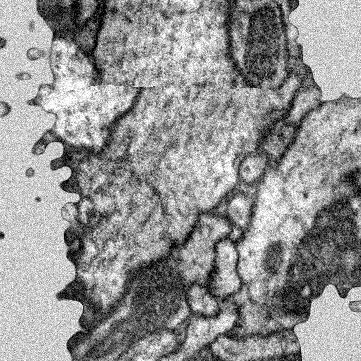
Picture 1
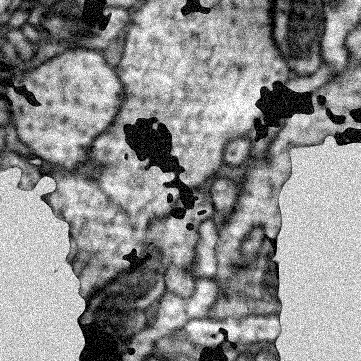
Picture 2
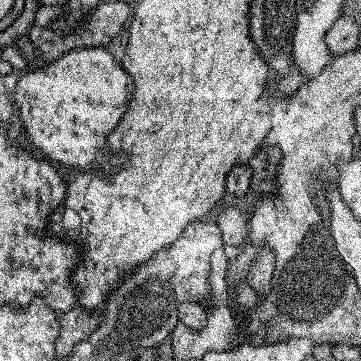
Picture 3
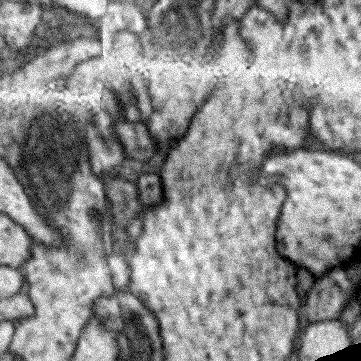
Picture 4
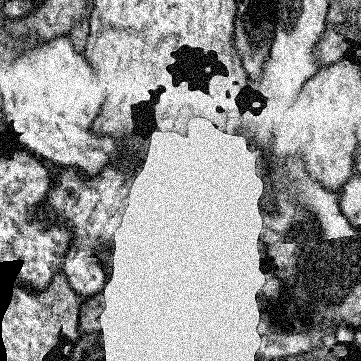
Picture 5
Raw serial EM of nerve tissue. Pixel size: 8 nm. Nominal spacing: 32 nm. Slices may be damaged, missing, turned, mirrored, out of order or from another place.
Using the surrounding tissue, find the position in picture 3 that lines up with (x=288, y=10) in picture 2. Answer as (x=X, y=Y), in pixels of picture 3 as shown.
(x=261, y=12)

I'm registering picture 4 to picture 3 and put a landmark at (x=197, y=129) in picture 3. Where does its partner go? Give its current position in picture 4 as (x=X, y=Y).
(x=204, y=224)

